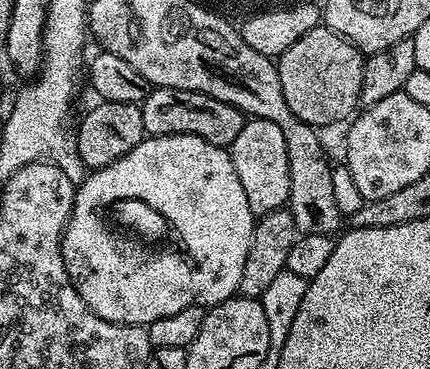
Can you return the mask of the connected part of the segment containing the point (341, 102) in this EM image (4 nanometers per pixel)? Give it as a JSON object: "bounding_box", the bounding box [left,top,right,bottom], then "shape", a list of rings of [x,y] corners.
{"bounding_box":[275,23,365,127],"shape":[[[324,23],[307,31],[299,43],[291,43],[275,62],[287,107],[303,123],[314,127],[333,125],[358,112],[365,57],[347,38],[340,37]]]}

